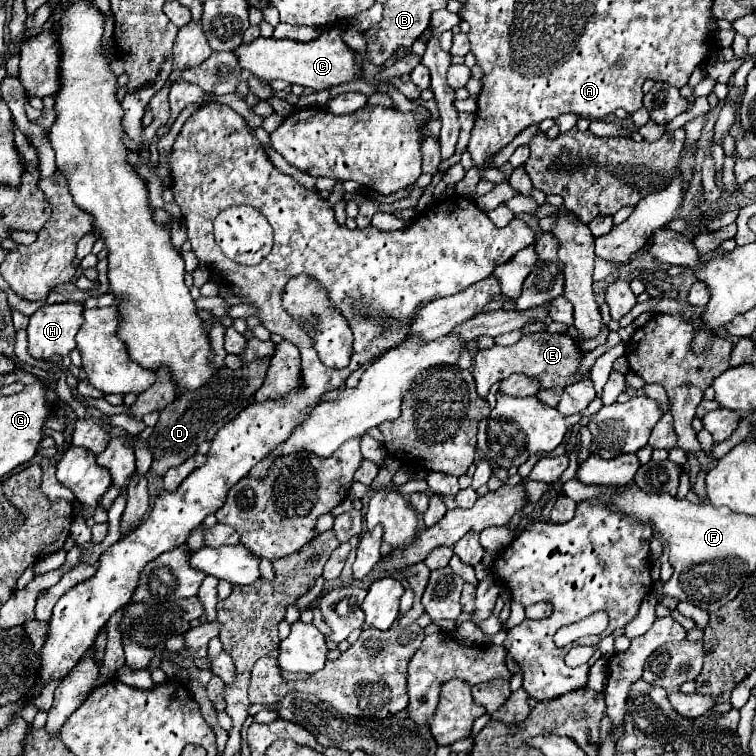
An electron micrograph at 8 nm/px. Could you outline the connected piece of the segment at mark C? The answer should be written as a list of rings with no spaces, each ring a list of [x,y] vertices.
[[[330,27],[320,33],[318,39],[300,43],[290,39],[264,39],[258,37],[246,45],[240,45],[234,49],[234,55],[238,57],[238,63],[244,71],[250,71],[258,79],[270,83],[274,79],[284,79],[290,85],[302,85],[312,87],[314,91],[330,89],[334,85],[354,81],[358,75],[358,67],[354,65],[354,51],[344,45],[340,37],[342,29]]]

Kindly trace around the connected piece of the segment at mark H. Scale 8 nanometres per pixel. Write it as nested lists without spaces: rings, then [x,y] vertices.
[[[76,301],[40,307],[26,327],[28,351],[34,359],[48,361],[52,355],[68,355],[76,347],[76,333],[84,321],[84,305]]]

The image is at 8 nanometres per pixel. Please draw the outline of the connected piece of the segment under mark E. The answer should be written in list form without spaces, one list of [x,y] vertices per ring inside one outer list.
[[[530,333],[524,335],[518,343],[510,347],[500,347],[494,345],[490,349],[482,349],[474,357],[474,367],[472,375],[476,381],[476,391],[482,399],[486,399],[488,391],[492,385],[500,383],[502,379],[510,377],[512,373],[522,373],[530,379],[540,381],[540,389],[554,389],[554,387],[568,387],[576,383],[576,373],[580,371],[582,357],[586,353],[578,347],[578,341],[568,335],[568,333]]]

